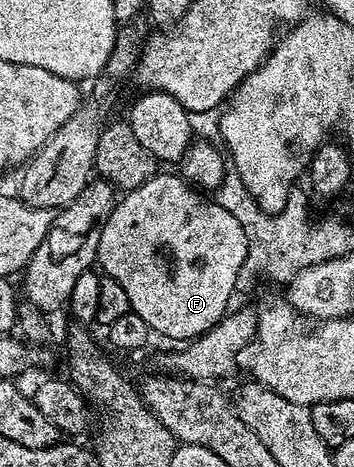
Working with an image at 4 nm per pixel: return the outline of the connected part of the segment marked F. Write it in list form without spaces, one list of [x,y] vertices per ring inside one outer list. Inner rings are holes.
[[[179,175],[152,176],[141,188],[125,192],[115,201],[112,213],[100,230],[96,247],[99,271],[114,278],[114,282],[126,290],[129,309],[136,312],[155,335],[157,332],[160,336],[180,340],[176,342],[194,340],[224,319],[232,294],[237,291],[235,278],[242,270],[247,254],[241,223],[229,210],[216,204],[215,199],[208,197],[207,200],[204,196],[207,195],[201,194]]]

